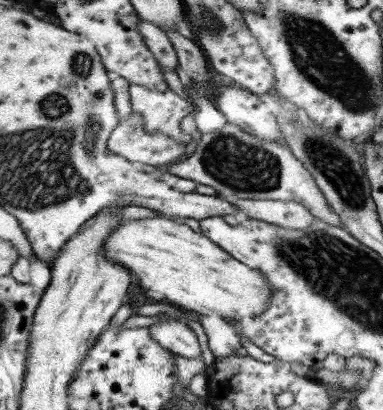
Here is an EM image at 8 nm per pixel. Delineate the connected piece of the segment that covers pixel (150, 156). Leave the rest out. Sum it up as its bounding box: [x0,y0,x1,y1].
[107,112,186,166]

